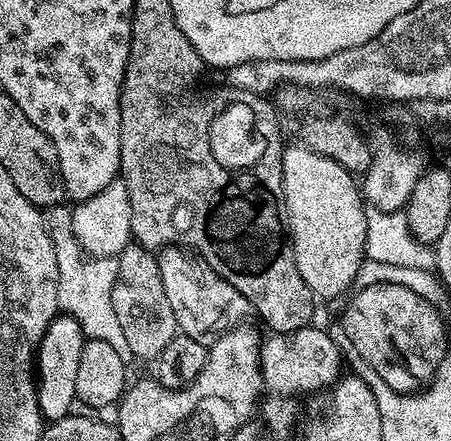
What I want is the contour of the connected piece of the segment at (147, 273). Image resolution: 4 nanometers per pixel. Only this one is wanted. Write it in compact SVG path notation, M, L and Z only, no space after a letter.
M135 241L123 247L117 258L113 303L118 322L122 325L127 344L130 345L130 353L137 360L155 361L162 349L170 345L170 341L178 333L178 328L174 321L174 309L170 309L166 288L162 285L159 258Z

